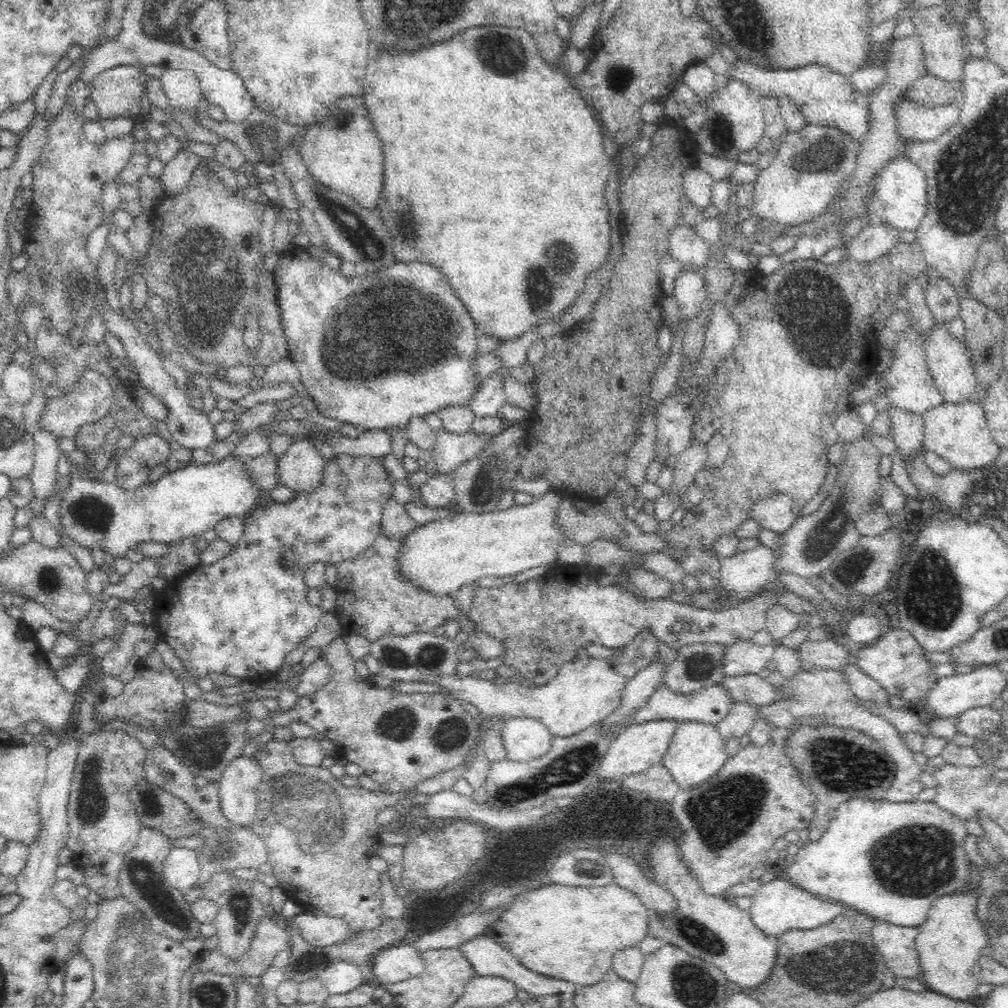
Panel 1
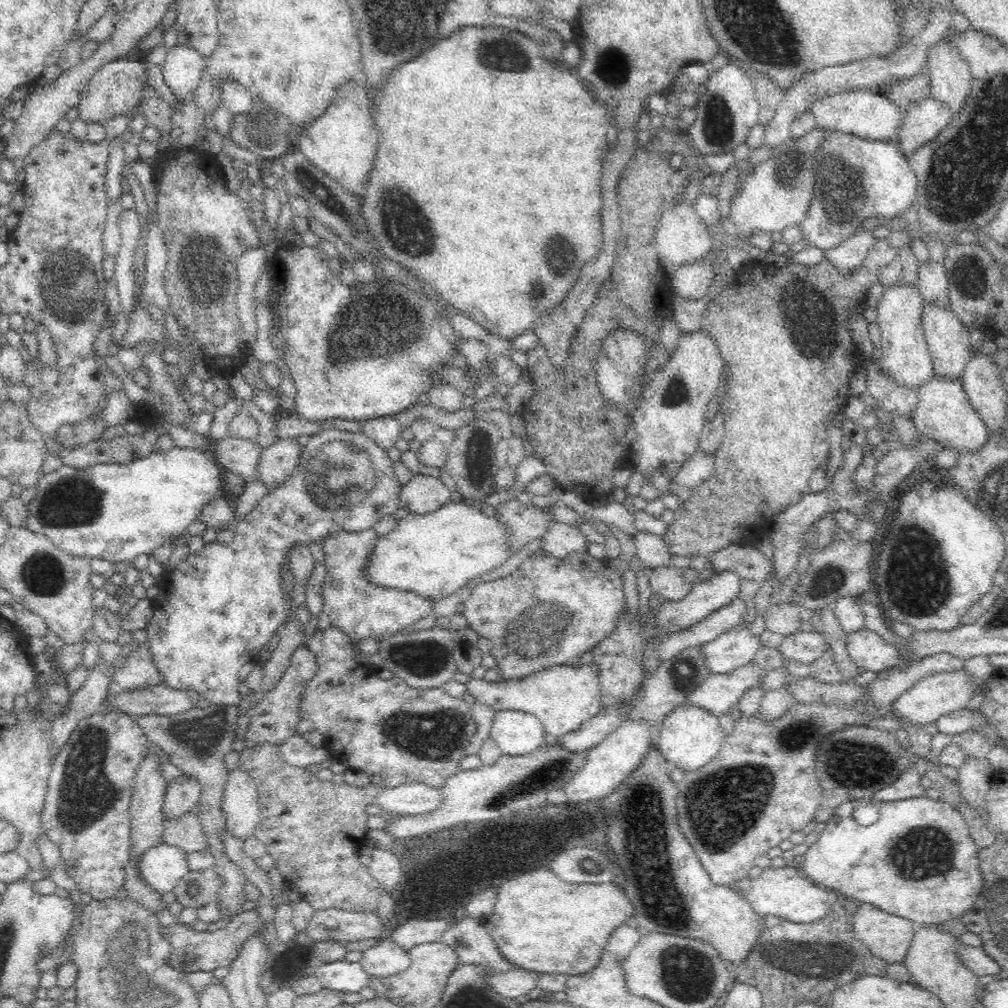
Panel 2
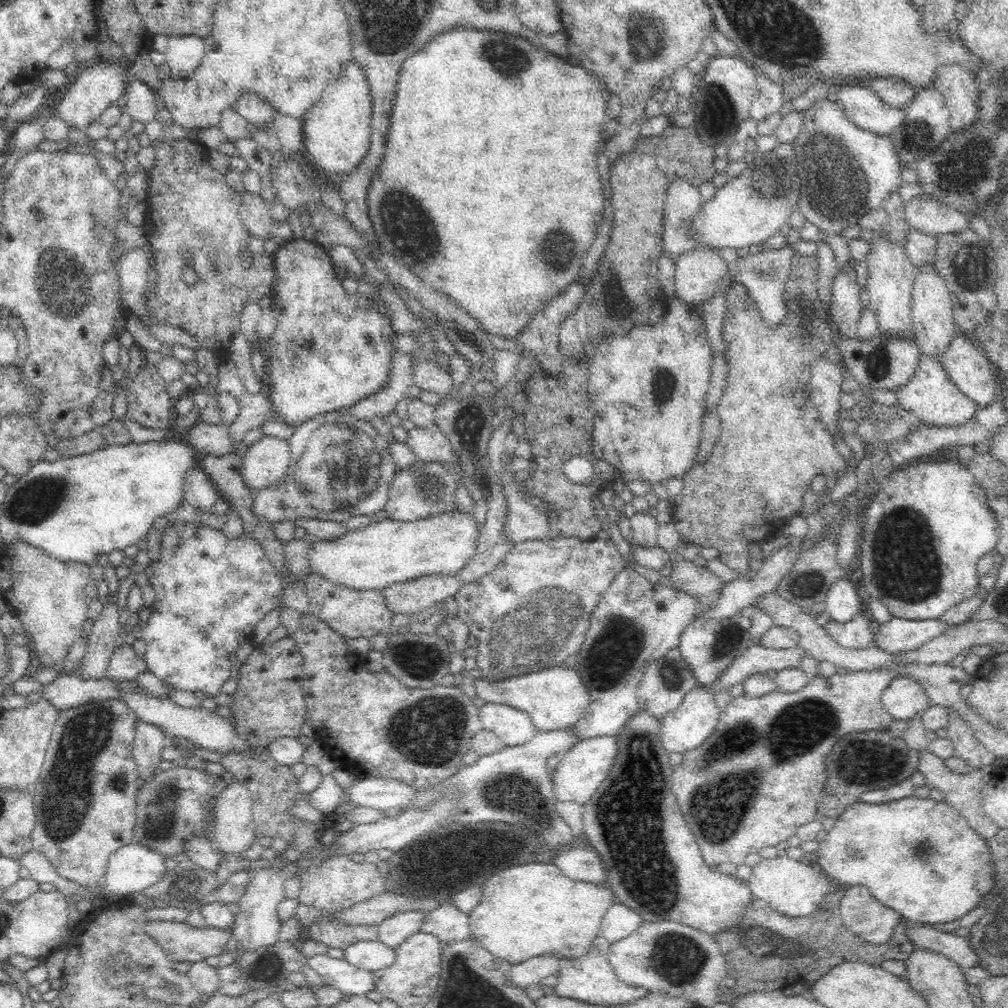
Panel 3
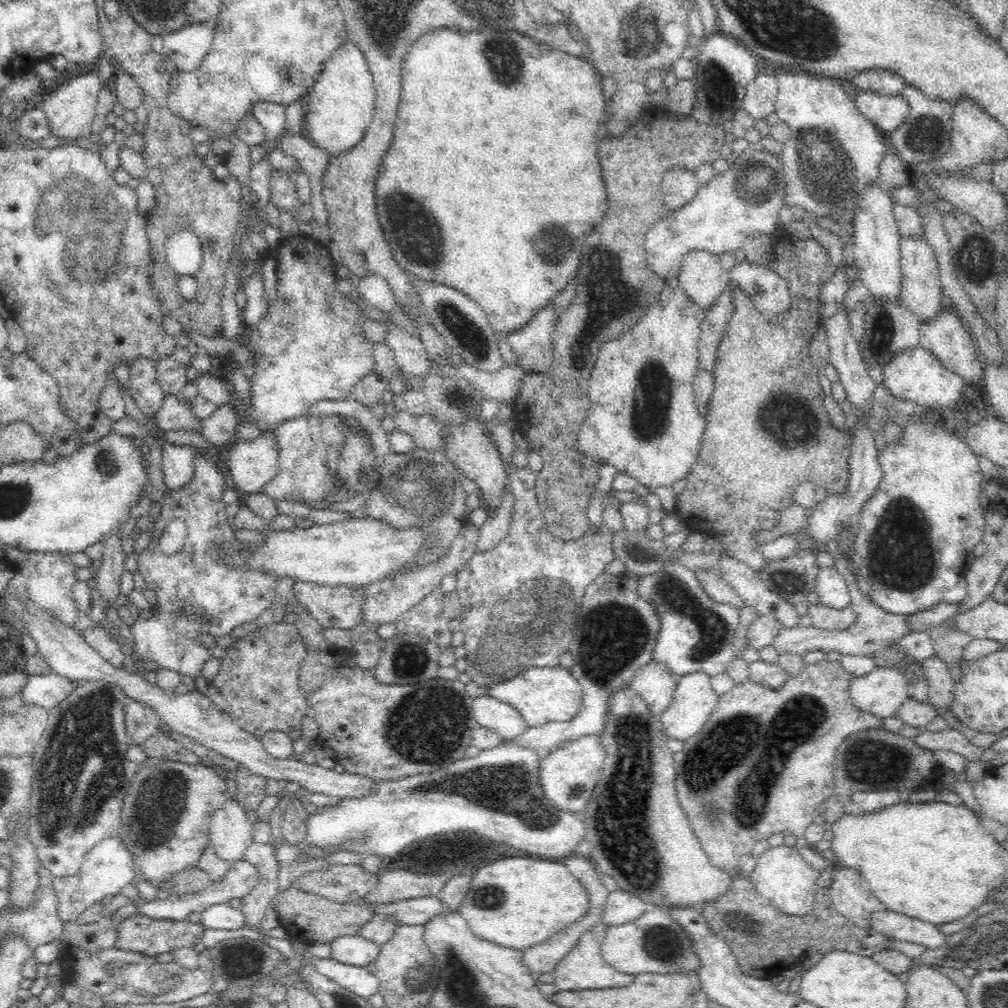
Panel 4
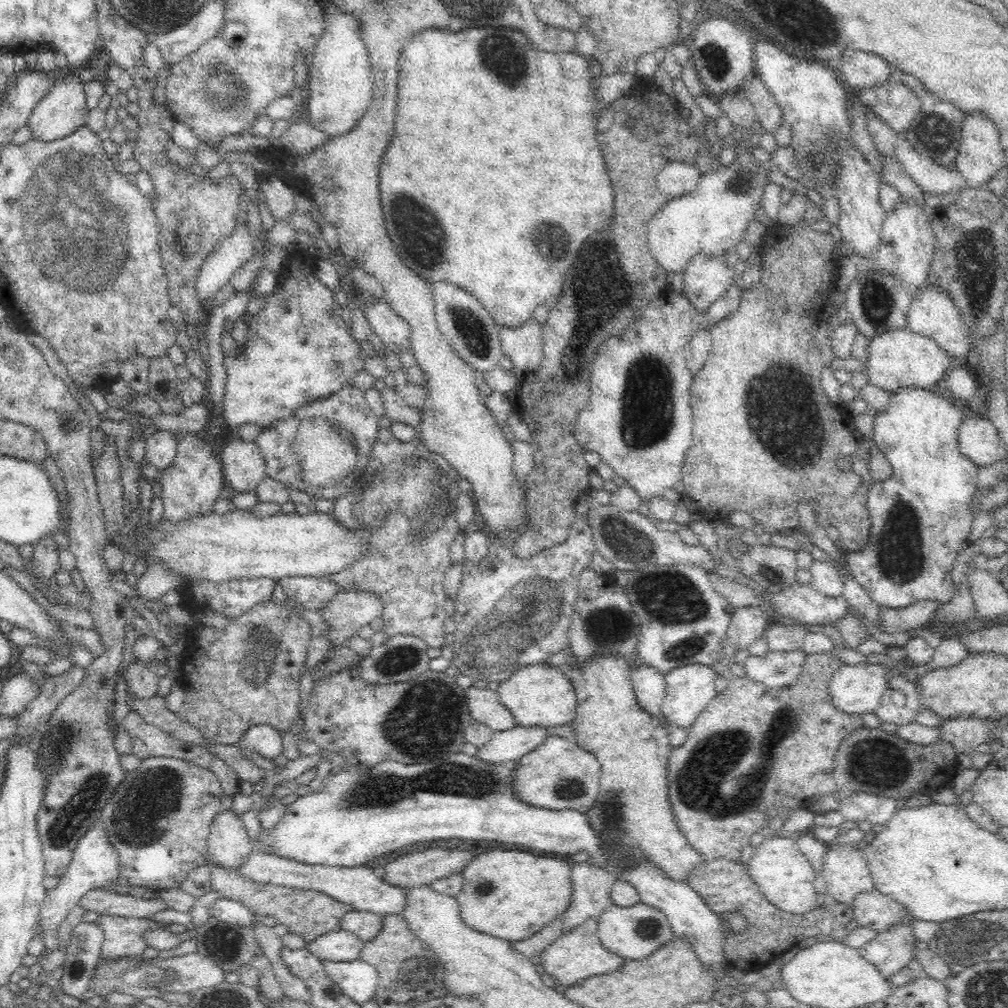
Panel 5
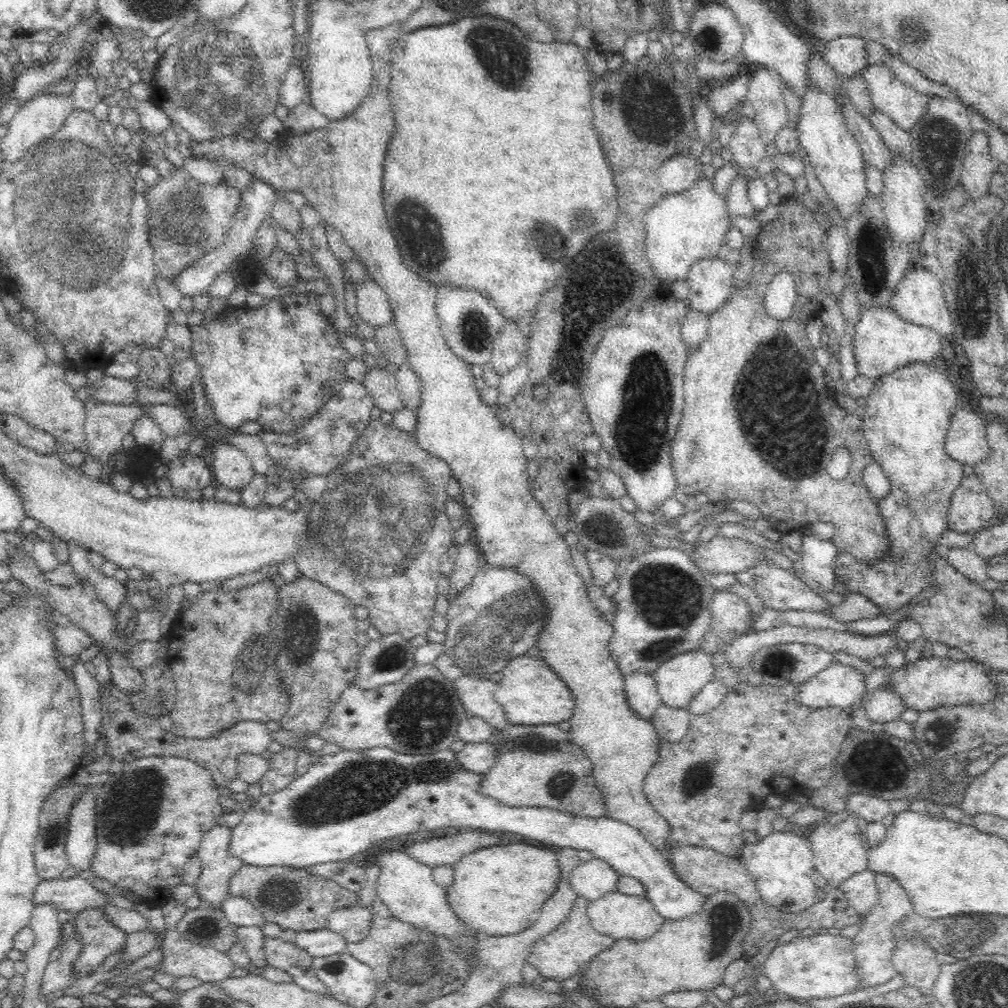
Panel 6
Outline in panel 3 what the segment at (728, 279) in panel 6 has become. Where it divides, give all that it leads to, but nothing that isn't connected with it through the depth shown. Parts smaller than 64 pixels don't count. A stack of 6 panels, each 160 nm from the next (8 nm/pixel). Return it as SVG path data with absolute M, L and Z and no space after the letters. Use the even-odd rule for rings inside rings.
M706 246L679 256L674 266L675 297L686 307L712 299L727 274L727 267L719 251L708 250Z

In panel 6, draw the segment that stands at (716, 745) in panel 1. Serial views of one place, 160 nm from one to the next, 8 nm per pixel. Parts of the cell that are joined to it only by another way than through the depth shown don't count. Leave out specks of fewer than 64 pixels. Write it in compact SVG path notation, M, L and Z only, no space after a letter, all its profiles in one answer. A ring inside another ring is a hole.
M702 650L683 652L666 660L653 672L657 689L664 705L673 709L688 709L690 703L702 694L705 686L713 679L712 655Z

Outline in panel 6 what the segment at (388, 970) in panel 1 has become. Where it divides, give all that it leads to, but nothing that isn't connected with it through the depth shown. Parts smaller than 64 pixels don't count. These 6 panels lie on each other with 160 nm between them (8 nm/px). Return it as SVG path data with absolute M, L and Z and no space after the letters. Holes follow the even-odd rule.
M322 929L297 933L295 943L312 958L348 953L349 943L342 934Z

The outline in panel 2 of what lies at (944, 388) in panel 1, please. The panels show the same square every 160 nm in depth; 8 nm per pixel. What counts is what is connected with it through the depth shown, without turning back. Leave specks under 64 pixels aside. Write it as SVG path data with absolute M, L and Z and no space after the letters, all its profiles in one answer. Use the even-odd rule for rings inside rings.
M935 304L932 306L924 305L922 329L935 374L944 377L944 379L961 382L963 372L966 371L966 366L970 364L972 355L976 352L968 339L969 331L951 310L945 310L945 308L935 306Z

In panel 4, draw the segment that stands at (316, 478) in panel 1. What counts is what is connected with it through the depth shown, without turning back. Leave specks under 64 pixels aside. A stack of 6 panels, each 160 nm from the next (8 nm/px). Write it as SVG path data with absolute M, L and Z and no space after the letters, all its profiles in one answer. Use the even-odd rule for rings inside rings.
M260 430L257 438L236 442L228 453L228 483L244 497L260 493L278 474L279 447L270 431Z

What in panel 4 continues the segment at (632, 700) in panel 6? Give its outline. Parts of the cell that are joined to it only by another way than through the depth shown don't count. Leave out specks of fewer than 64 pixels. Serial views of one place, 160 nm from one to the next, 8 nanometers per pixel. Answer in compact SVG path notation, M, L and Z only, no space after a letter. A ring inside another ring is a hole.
M654 660L636 671L631 682L634 692L647 704L653 716L661 714L672 704L680 677L667 664Z

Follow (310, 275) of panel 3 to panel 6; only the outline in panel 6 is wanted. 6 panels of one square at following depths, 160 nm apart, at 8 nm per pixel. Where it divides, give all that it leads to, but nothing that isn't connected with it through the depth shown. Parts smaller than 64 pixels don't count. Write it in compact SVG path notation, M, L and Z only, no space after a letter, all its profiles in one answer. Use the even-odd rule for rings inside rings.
M285 291L285 293L279 297L264 300L264 305L255 310L246 307L238 309L230 308L222 315L216 316L216 320L204 320L200 326L192 328L191 334L192 339L194 339L194 342L192 342L192 359L198 364L200 373L202 373L200 377L203 380L207 402L210 404L210 413L226 430L236 431L242 424L246 424L246 422L256 422L263 431L266 432L292 433L292 427L298 428L302 424L305 424L306 420L310 419L314 414L317 414L316 412L326 404L326 400L330 398L332 384L336 384L347 378L346 368L348 368L348 364L352 362L352 357L347 350L344 349L341 340L343 330L336 328L331 319L324 315L324 311L320 309L320 298L322 298L322 295L317 293L307 293L296 296Z

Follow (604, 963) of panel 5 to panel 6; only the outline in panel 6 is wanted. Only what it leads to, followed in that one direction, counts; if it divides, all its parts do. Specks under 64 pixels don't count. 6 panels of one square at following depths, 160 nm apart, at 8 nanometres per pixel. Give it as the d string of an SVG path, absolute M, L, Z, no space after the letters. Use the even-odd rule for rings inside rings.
M577 898L570 912L570 918L534 946L527 962L534 964L540 970L539 974L545 979L550 978L550 980L562 982L580 974L578 973L580 968L584 970L586 964L590 964L593 958L607 951L615 943L612 938L600 935L592 928L588 917L588 906L589 903L586 900Z

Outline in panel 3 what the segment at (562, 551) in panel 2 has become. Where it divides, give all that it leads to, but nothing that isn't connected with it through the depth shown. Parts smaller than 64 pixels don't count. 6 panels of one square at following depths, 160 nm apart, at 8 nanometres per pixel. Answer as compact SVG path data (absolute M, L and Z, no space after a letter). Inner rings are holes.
M508 468L501 472L501 484L507 498L507 519L503 530L515 542L527 540L549 541L551 533L549 515L527 502L516 490L518 475L512 477Z

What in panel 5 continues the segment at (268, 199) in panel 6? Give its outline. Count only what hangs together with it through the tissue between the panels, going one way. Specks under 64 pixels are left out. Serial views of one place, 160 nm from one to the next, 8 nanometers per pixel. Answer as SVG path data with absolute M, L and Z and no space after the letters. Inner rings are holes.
M237 223L232 234L220 241L196 273L200 301L214 297L233 278L234 272L252 256L252 244L249 228Z

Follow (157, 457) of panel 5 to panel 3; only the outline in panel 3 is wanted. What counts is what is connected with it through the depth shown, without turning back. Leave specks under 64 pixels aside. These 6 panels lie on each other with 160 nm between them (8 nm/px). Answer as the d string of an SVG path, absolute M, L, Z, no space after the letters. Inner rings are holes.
M203 467L196 469L195 473L185 478L185 500L191 504L195 510L212 514L212 506L220 499L221 495L216 490L214 484L203 471Z

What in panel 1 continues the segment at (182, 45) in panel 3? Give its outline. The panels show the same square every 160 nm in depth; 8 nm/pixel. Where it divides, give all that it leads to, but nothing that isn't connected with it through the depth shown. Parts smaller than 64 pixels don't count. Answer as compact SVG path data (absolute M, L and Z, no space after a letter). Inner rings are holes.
M167 68L163 70L160 79L172 109L190 111L197 108L202 95L193 72Z

